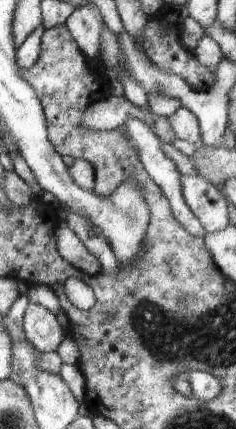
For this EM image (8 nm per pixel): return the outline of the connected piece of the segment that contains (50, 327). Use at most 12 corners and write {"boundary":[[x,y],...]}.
{"boundary":[[27,305],[23,332],[44,353],[56,352],[65,331],[54,313]]}

